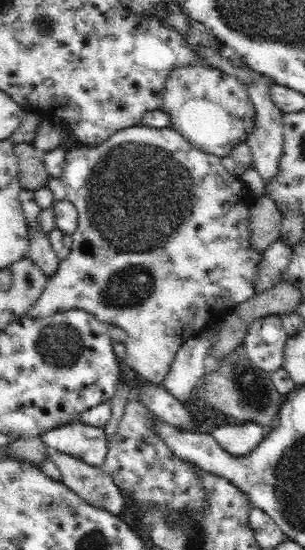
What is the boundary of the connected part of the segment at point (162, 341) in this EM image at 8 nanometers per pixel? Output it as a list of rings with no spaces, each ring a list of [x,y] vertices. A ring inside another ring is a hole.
[[[141,124],[119,130],[101,144],[78,143],[77,146],[66,148],[65,164],[63,164],[60,180],[66,188],[66,199],[75,205],[78,212],[77,228],[71,235],[71,252],[60,261],[57,271],[48,278],[45,291],[23,318],[37,320],[53,316],[57,312],[78,309],[91,313],[101,322],[123,328],[127,333],[127,340],[124,343],[127,349],[124,358],[126,363],[135,370],[139,379],[160,384],[167,376],[175,355],[187,340],[195,339],[211,325],[219,325],[223,319],[232,314],[239,304],[246,302],[257,293],[256,281],[260,272],[259,262],[261,262],[262,252],[257,251],[251,245],[248,229],[249,207],[255,197],[240,178],[237,179],[229,174],[220,160],[220,156],[195,148],[183,135],[170,126],[153,128]]]

